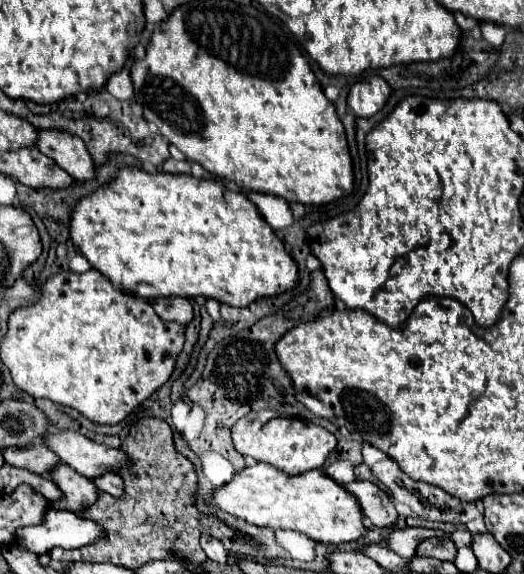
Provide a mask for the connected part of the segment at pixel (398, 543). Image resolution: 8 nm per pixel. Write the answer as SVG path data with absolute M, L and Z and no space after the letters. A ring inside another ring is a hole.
M398 528L398 530L392 530L388 534L388 548L392 552L396 552L398 556L402 558L412 558L414 556L414 550L416 546L424 540L424 538L432 538L436 534L436 538L444 536L444 532L440 530L426 530L426 528Z

